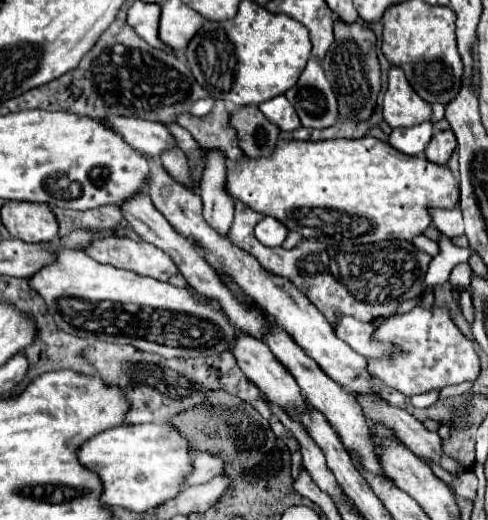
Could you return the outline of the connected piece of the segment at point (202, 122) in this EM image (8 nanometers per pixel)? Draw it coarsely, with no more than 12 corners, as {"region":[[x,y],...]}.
{"region":[[219,100],[207,116],[177,120],[201,148],[245,158],[231,110]]}

